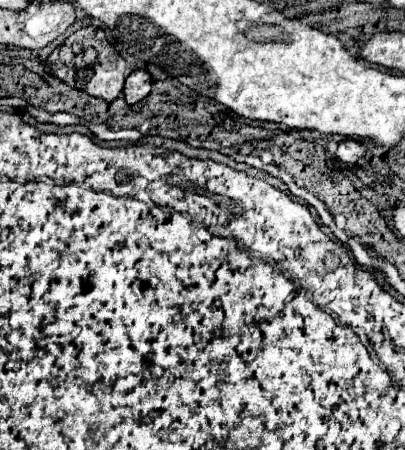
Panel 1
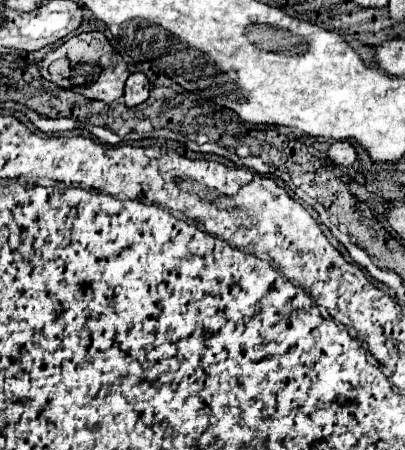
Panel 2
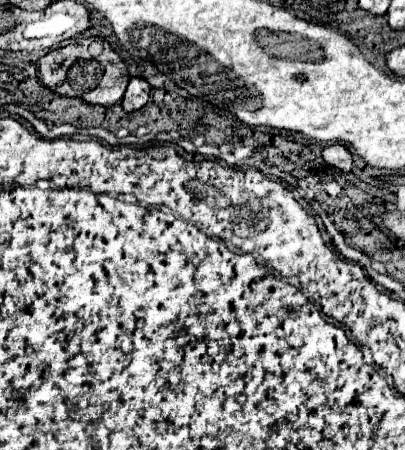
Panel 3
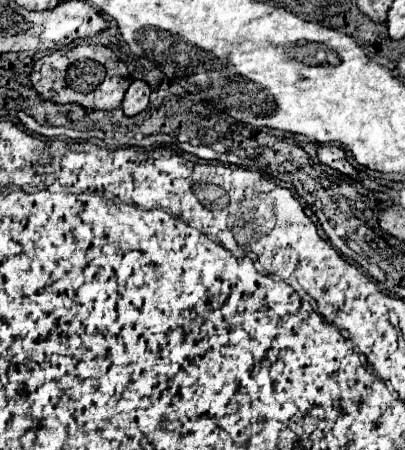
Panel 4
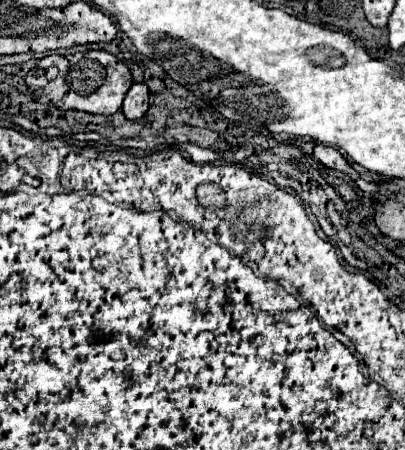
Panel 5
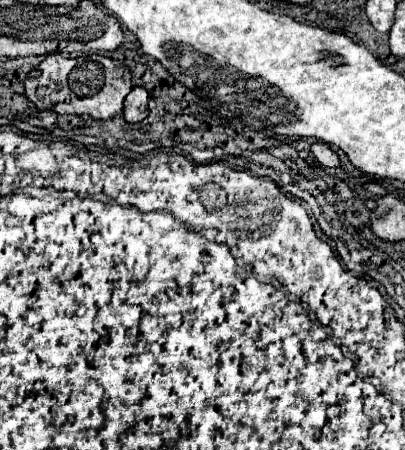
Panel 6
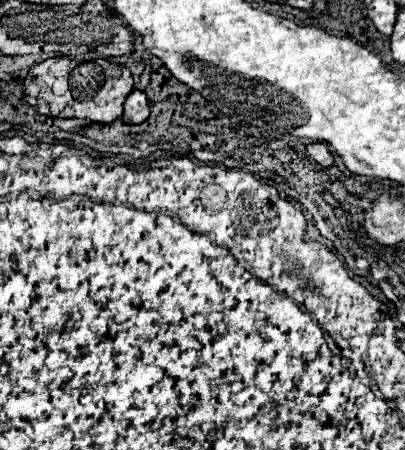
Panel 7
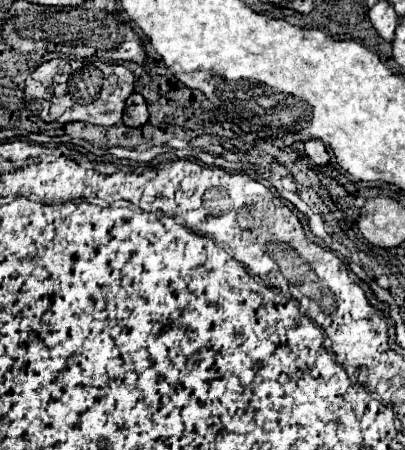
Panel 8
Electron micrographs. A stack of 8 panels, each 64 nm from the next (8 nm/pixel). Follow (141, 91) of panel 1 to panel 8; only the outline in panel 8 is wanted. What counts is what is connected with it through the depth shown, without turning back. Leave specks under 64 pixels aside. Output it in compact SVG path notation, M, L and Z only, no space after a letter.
M134 92L128 102L126 102L126 110L124 110L124 118L122 122L126 126L132 126L132 128L138 128L138 126L144 126L148 120L148 104L144 100L142 94Z

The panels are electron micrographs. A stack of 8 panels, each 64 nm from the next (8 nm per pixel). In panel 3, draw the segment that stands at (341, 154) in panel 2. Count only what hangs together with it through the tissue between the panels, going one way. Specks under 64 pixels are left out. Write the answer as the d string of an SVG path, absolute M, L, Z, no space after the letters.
M344 144L326 146L326 148L322 150L322 158L324 158L328 164L332 164L332 166L344 170L344 172L352 170L352 166L354 166L352 154L350 154L350 150L348 150Z

